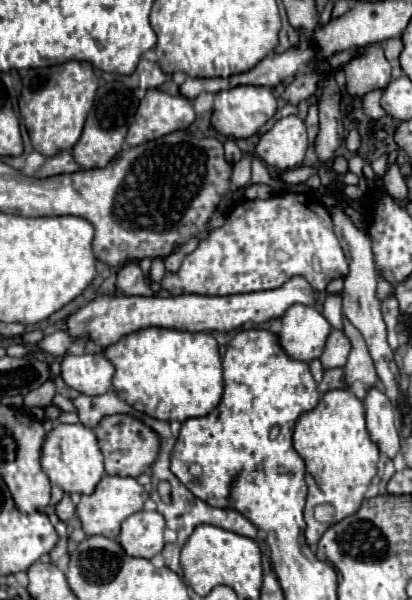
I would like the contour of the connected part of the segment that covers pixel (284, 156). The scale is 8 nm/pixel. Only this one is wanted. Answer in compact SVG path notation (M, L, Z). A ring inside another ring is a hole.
M299 116L279 118L261 138L255 154L277 170L291 170L303 164L309 140L305 122Z

